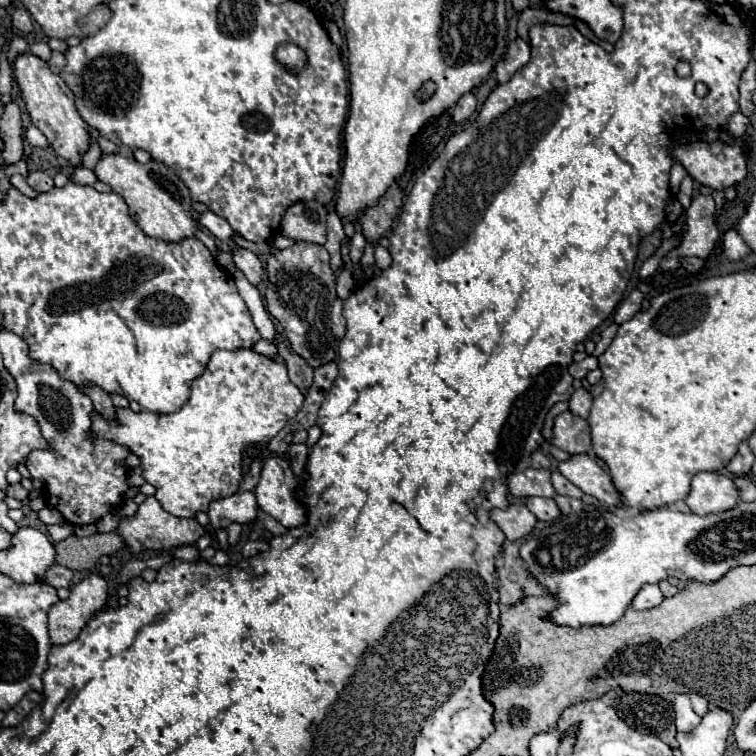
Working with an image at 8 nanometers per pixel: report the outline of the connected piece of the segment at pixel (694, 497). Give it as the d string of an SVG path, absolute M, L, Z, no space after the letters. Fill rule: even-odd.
M714 471L694 475L690 493L686 497L686 505L696 515L720 513L724 509L732 509L736 501L740 501L740 497L734 487L734 481Z

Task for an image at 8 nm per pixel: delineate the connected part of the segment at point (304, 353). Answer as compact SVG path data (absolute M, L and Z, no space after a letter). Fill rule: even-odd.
M294 243L288 249L270 253L266 257L262 293L268 313L276 319L278 325L282 325L284 337L288 339L294 353L298 353L314 369L334 361L336 339L330 331L330 311L332 303L336 301L336 273L330 267L330 255L324 247L310 243ZM304 249L314 251L316 261L312 265L304 263Z

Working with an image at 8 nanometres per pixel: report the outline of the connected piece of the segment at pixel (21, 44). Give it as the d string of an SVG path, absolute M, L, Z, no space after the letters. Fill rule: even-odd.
M14 37L14 39L12 39L12 43L10 43L8 61L12 63L16 55L20 55L20 53L26 53L26 51L28 51L28 43L26 43L26 39L24 39L24 37Z

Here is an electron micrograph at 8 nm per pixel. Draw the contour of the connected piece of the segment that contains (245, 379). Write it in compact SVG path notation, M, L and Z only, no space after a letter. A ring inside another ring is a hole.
M240 349L240 351L214 351L206 369L204 369L204 375L200 375L194 383L192 383L192 393L190 393L190 399L188 403L178 411L178 413L172 413L172 415L158 415L158 413L152 413L152 411L138 411L134 413L132 409L116 409L116 417L114 421L106 419L102 413L98 411L92 411L90 417L92 417L92 427L90 427L90 437L102 437L106 441L112 441L116 445L122 445L122 447L128 447L130 453L134 453L138 459L140 459L140 467L142 467L142 477L146 479L146 483L154 485L156 487L156 499L158 503L162 505L164 511L168 511L170 515L174 517L184 517L184 519L192 519L198 511L208 511L208 505L210 501L216 501L216 499L222 499L222 497L230 497L232 493L236 493L240 481L242 481L242 453L246 447L250 445L266 445L272 437L276 437L276 433L296 415L296 411L300 409L304 401L304 395L300 393L300 389L288 379L286 375L286 365L284 363L278 363L278 361L272 361L268 357L262 357L258 353L254 353L252 349Z

